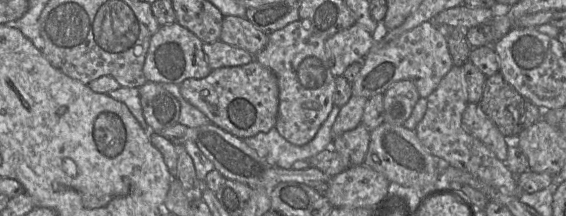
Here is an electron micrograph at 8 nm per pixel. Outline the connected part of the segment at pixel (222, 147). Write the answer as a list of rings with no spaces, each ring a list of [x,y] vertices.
[[[212,122],[198,127],[188,127],[176,123],[157,133],[169,140],[173,145],[184,145],[187,140],[193,141],[224,178],[244,183],[252,190],[272,190],[282,182],[298,182],[314,188],[319,183],[329,183],[331,179],[330,176],[315,167],[296,170],[270,165],[254,149],[250,148],[243,139],[224,131]]]

